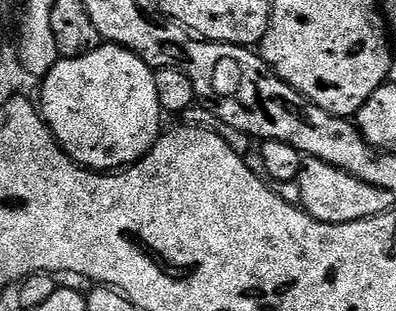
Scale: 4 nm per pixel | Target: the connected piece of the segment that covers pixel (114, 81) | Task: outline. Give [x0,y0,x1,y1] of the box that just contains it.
[38,42,162,170]

